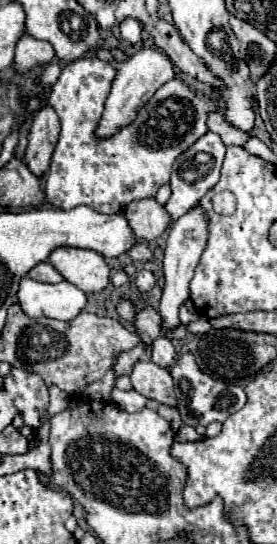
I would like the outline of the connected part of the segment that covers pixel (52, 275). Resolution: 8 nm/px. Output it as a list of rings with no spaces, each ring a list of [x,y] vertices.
[[[42,261],[36,267],[32,267],[28,271],[28,277],[34,279],[34,281],[44,281],[44,283],[56,283],[56,281],[62,281],[64,279],[48,261]]]

